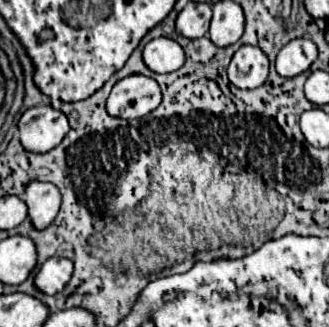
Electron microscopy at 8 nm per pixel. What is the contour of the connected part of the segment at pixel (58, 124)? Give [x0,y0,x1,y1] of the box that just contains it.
[19,105,69,153]

